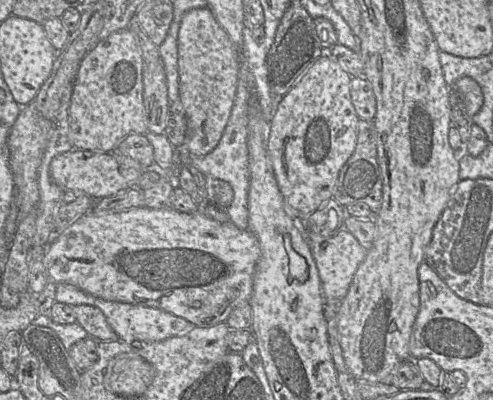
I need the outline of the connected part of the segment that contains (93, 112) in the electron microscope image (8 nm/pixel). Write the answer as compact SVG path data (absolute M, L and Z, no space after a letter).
M128 29L98 41L82 59L72 89L69 141L74 149L112 152L125 137L148 133L143 103L143 66L138 44Z

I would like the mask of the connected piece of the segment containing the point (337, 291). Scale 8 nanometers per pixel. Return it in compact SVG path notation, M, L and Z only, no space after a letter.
M339 230L332 237L308 236L312 255L317 265L325 303L330 299L344 300L354 275L364 261L367 250L349 230Z

